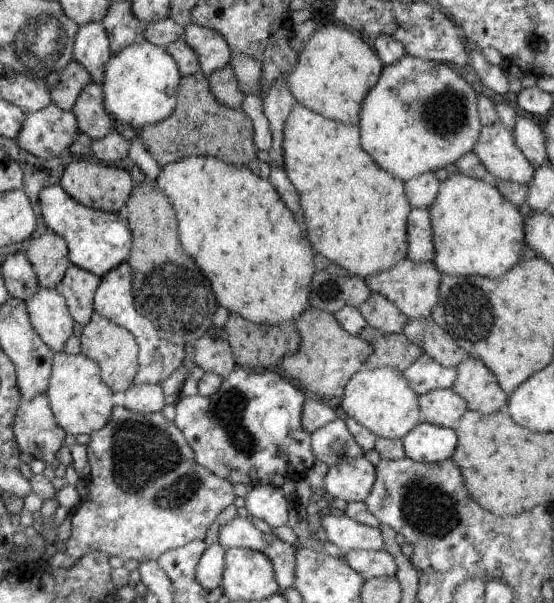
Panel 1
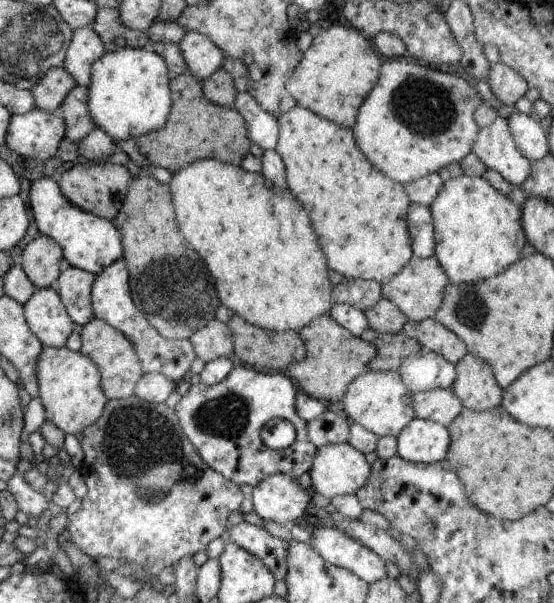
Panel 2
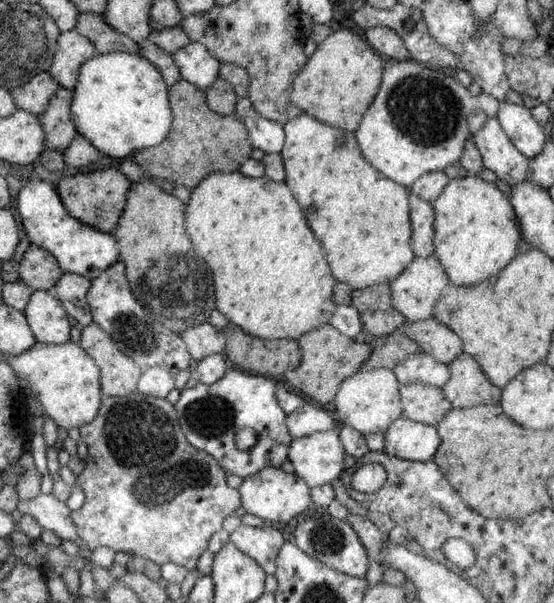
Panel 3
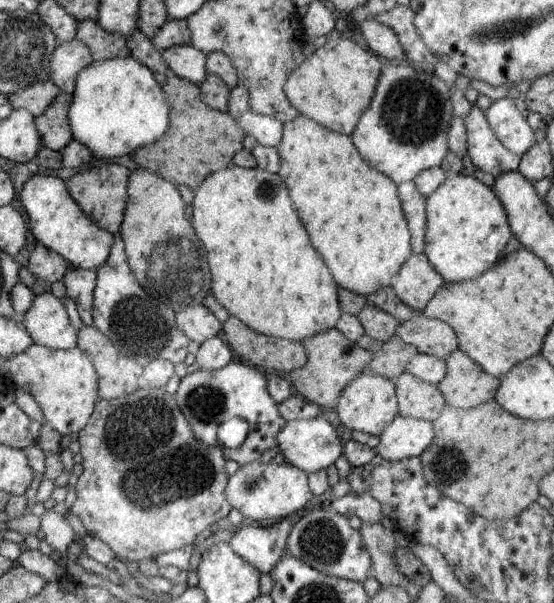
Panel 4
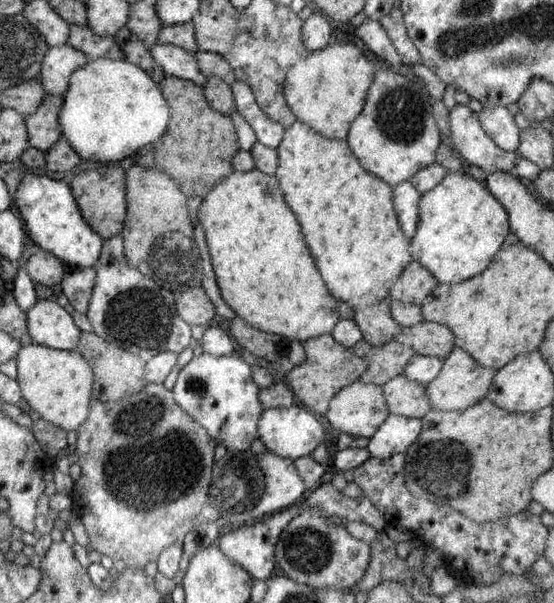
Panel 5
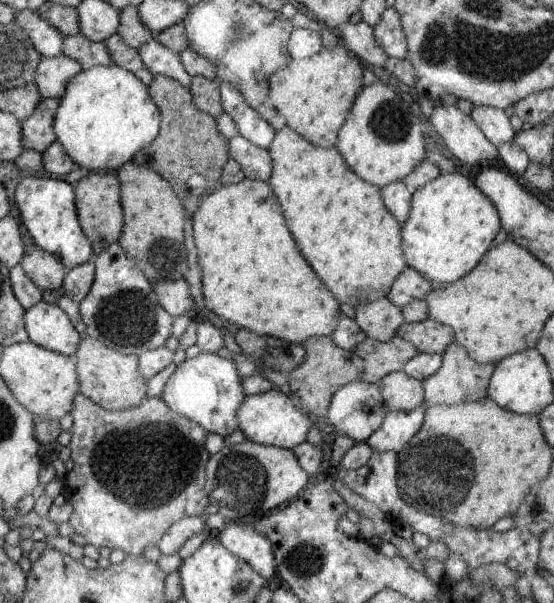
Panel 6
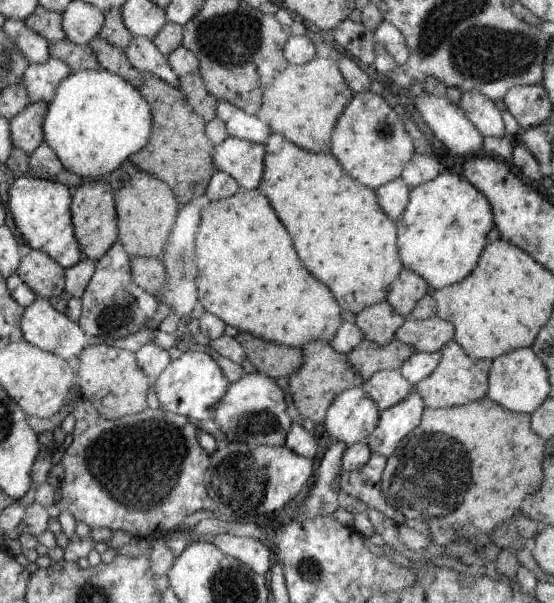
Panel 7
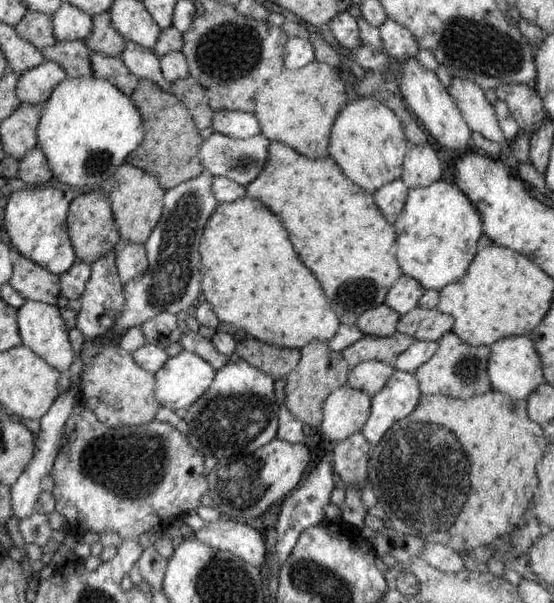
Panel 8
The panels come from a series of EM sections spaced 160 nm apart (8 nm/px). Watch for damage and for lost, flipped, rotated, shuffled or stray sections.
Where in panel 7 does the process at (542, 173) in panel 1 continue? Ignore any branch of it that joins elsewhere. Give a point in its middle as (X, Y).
(539, 140)

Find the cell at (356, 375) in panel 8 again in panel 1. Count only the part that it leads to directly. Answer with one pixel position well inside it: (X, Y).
(444, 407)

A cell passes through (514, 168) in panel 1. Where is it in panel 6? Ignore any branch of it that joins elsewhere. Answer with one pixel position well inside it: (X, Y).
(462, 139)

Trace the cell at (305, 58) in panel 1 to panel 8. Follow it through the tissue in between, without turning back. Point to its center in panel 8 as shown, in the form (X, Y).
(301, 106)

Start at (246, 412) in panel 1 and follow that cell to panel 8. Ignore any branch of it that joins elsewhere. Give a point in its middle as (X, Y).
(183, 381)

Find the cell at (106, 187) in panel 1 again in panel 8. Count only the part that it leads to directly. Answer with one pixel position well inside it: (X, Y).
(92, 226)

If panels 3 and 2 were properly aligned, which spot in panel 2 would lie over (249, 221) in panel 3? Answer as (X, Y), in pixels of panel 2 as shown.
(246, 215)

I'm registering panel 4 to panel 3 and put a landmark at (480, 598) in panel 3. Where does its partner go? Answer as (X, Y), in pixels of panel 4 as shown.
(480, 599)

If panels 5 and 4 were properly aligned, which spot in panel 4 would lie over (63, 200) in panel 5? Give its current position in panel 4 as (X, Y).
(66, 200)

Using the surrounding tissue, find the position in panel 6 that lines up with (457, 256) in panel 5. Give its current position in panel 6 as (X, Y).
(454, 256)

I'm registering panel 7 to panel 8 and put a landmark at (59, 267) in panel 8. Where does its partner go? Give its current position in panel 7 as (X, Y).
(60, 262)

